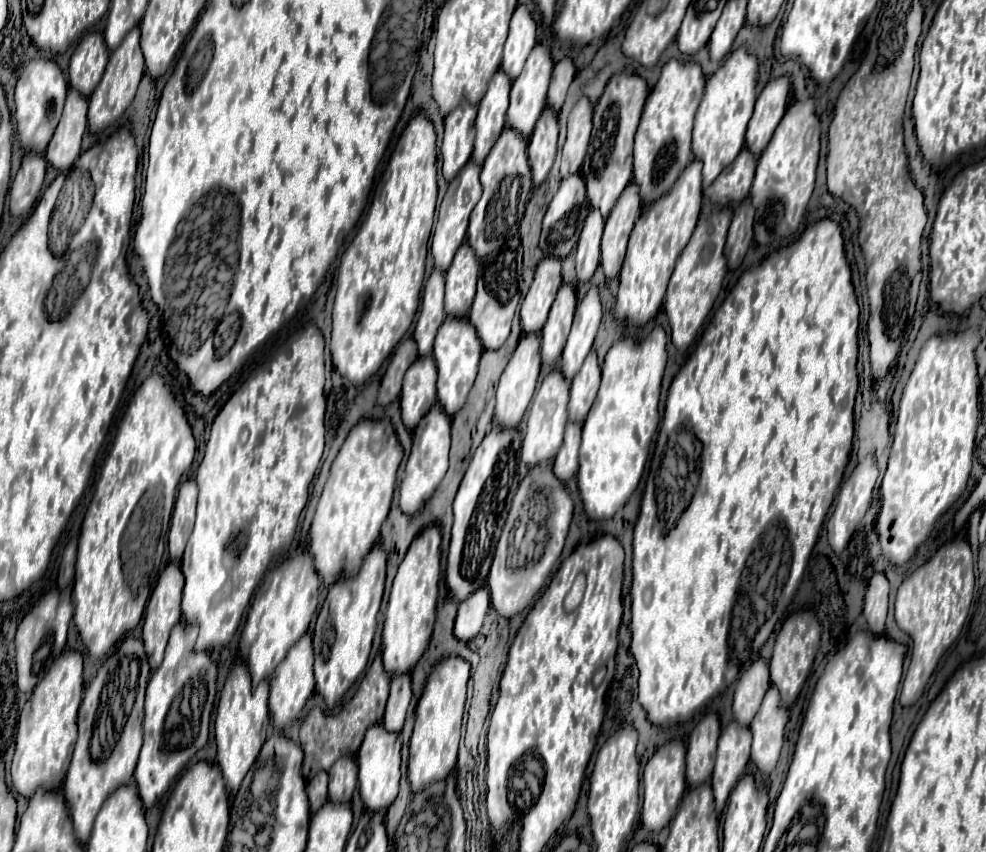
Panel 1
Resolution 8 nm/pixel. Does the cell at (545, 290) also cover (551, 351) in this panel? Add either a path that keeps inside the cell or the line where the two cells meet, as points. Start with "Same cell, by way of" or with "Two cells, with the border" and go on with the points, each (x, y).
Two cells, with the border (540, 334), (563, 283)

